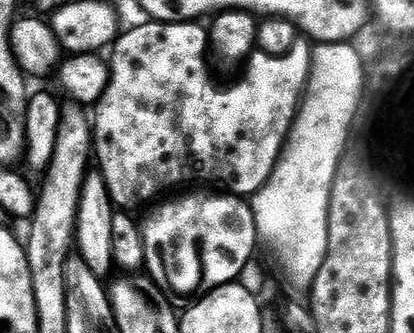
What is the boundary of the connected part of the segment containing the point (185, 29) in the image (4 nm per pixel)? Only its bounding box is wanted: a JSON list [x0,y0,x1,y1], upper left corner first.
[94,21,312,209]

